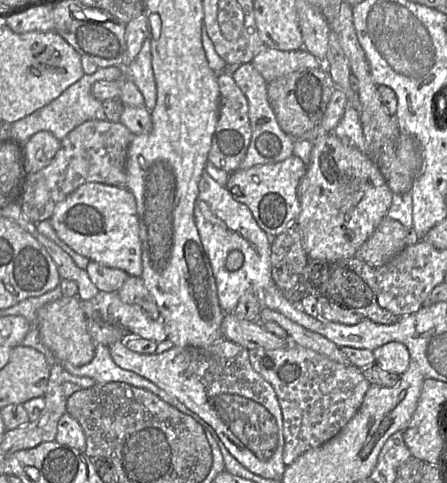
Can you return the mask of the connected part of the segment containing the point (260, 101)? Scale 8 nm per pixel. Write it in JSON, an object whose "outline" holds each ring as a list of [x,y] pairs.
{"outline":[[[251,62],[240,65],[232,77],[247,97],[252,128],[250,145],[241,162],[240,169],[248,169],[256,165],[274,164],[289,158],[293,155],[295,140],[281,129],[276,119],[268,98],[267,81]]]}

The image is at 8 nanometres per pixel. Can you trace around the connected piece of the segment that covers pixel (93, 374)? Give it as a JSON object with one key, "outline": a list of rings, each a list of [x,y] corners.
{"outline":[[[96,344],[95,355],[86,365],[62,365],[63,369],[72,375],[78,377],[89,377],[96,383],[123,382],[131,386],[147,390],[183,414],[187,415],[187,413],[189,413],[193,417],[193,412],[175,397],[169,395],[138,374],[118,367],[111,358],[109,346]]]}

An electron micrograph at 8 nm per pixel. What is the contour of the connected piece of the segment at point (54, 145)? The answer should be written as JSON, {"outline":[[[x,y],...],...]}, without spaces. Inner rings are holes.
{"outline":[[[41,131],[22,143],[26,168],[35,173],[46,167],[60,148],[61,141],[52,133]]]}

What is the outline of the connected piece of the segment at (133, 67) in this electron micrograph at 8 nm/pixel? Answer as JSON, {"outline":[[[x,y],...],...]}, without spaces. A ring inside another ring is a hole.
{"outline":[[[149,37],[145,39],[134,61],[125,68],[125,77],[134,82],[144,97],[145,108],[152,111],[157,101],[157,87],[152,67]]]}

